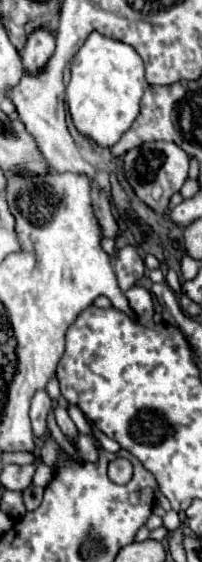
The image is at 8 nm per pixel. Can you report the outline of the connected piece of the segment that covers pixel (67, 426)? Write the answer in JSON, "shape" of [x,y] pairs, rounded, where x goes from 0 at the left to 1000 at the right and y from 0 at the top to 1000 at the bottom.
{"shape":[[[287,724],[287,728],[277,728],[277,749],[287,749],[297,763],[317,767],[317,774],[337,774],[347,785],[376,785],[386,763],[376,763],[376,756],[356,753],[356,746],[347,746],[347,738],[337,738],[337,731],[327,731],[327,724]]]}

